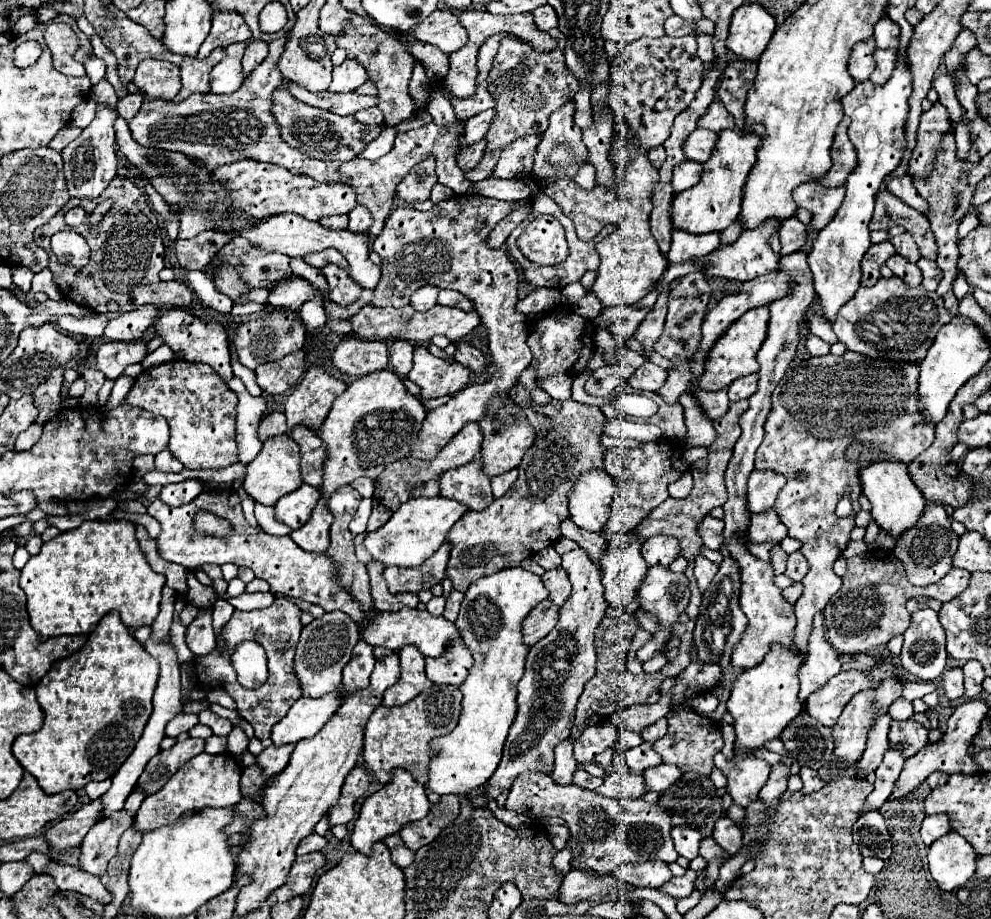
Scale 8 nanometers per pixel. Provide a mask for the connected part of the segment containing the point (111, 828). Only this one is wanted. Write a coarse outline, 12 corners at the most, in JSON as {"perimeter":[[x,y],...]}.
{"perimeter":[[124,809],[86,833],[82,869],[102,875],[134,815]]}

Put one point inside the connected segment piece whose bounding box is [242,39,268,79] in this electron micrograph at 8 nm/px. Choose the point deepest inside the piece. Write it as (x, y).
(255, 53)

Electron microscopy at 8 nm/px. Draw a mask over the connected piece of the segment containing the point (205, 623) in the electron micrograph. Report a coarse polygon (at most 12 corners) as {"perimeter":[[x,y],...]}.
{"perimeter":[[212,609],[188,625],[186,645],[194,657],[214,651]]}

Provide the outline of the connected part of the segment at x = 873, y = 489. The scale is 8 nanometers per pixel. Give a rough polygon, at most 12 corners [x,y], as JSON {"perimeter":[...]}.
{"perimeter":[[908,465],[862,467],[872,519],[892,537],[916,525],[926,499]]}

